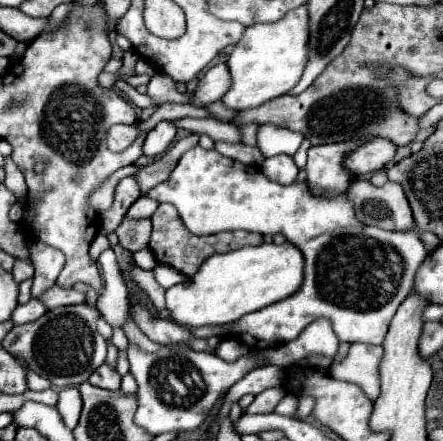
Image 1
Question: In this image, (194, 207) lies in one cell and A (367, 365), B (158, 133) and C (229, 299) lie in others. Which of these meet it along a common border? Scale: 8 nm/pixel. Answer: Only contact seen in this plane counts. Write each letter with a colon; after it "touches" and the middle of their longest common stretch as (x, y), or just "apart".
A: touches (365, 343)
B: apart
C: touches (288, 295)

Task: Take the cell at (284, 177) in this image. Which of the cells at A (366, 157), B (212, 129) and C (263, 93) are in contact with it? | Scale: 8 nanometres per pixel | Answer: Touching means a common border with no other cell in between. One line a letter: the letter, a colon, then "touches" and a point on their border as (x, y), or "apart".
A: apart
B: apart
C: apart

